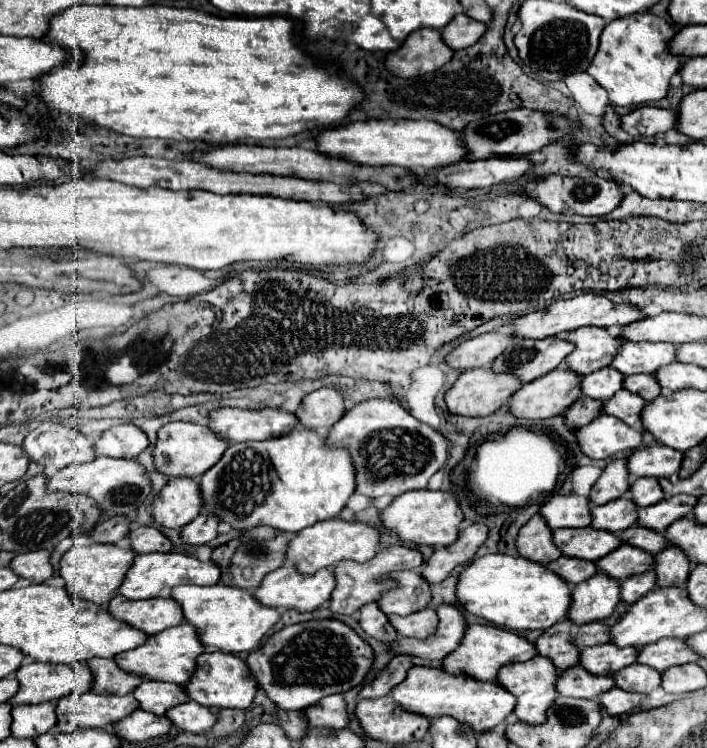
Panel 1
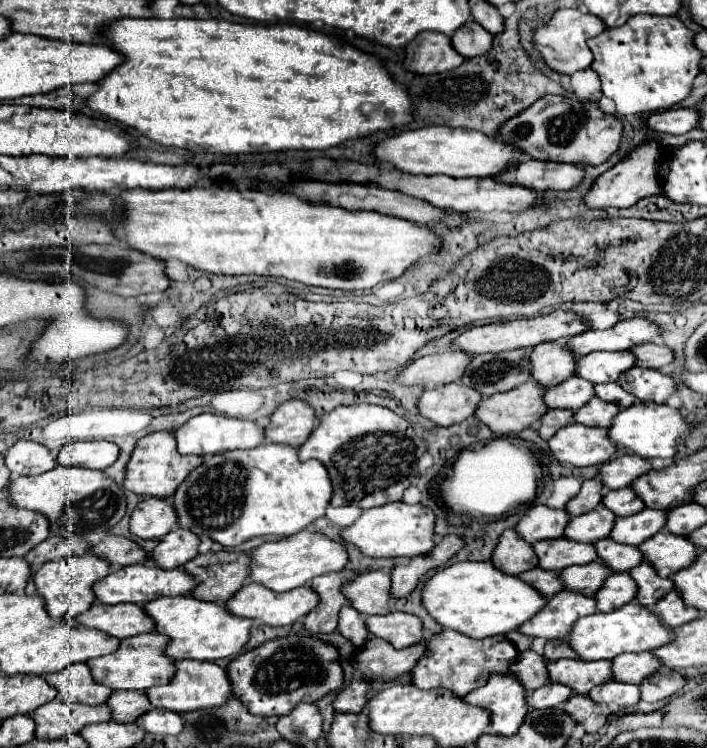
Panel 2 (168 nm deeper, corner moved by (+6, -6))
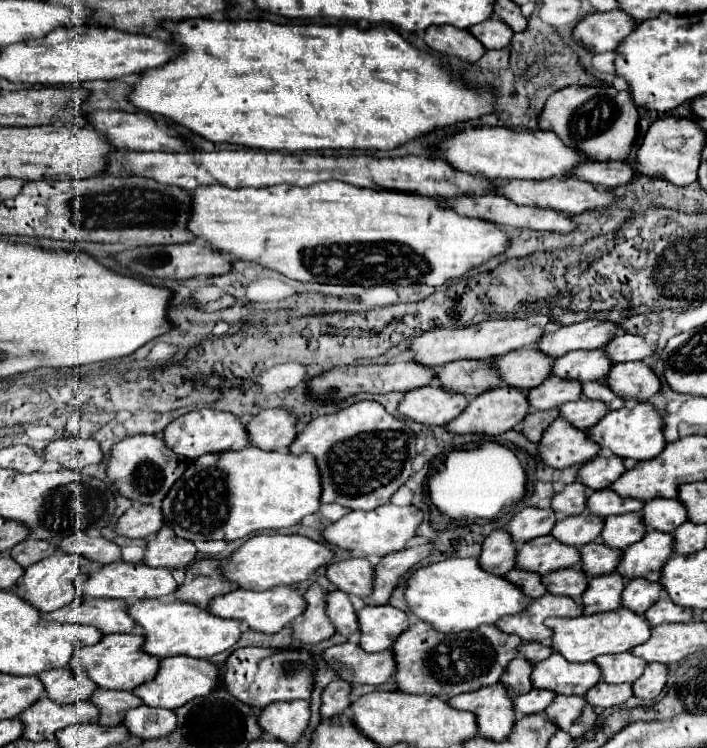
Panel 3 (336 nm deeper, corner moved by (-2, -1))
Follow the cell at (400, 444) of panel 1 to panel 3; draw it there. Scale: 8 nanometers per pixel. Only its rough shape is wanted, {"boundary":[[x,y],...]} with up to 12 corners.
{"boundary":[[380,402],[312,420],[322,502],[374,510],[412,476],[416,434]]}

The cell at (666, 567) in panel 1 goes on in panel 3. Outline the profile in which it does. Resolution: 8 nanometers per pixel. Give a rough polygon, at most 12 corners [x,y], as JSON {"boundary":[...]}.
{"boundary":[[644,578],[628,580],[622,604],[636,614],[664,594],[660,582]]}

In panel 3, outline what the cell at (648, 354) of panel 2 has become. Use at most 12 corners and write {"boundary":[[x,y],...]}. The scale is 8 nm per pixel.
{"boundary":[[620,334],[604,346],[616,362],[644,360],[656,344],[644,336]]}

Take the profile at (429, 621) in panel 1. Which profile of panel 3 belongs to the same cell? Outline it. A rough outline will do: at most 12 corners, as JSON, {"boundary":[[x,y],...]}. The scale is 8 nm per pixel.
{"boundary":[[386,606],[358,610],[360,646],[392,648],[408,630],[408,614]]}

